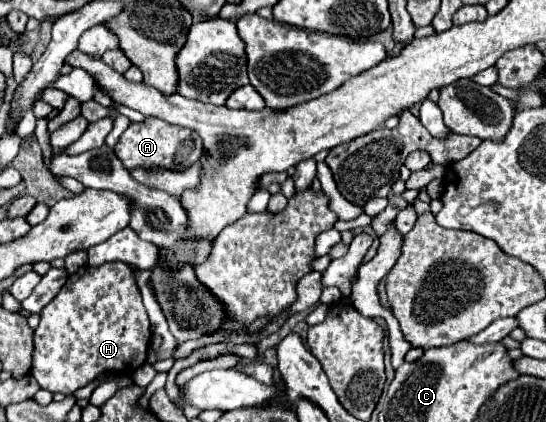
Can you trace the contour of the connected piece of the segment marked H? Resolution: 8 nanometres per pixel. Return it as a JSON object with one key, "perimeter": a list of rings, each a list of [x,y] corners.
{"perimeter":[[[114,262],[102,264],[98,268],[86,264],[76,274],[68,276],[56,298],[40,312],[40,324],[34,330],[34,356],[30,374],[36,378],[40,388],[52,394],[62,392],[68,396],[74,390],[94,382],[100,374],[132,374],[138,370],[146,362],[150,336],[152,332],[148,314],[128,264]]]}

